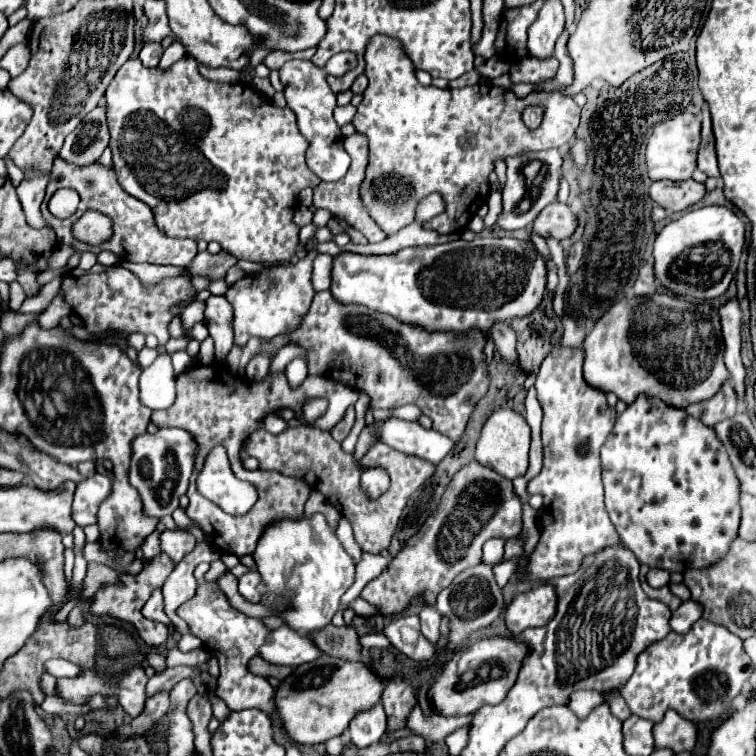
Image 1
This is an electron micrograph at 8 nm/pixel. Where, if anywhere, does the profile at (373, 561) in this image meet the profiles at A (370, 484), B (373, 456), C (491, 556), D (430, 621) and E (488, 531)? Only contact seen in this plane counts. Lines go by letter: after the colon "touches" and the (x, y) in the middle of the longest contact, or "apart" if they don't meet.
A: apart
B: touches (371, 553)
C: apart
D: apart
E: touches (375, 577)

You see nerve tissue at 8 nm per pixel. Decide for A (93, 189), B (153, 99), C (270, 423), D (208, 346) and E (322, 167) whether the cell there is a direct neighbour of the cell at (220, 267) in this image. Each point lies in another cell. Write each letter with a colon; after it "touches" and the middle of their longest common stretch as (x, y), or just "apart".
A: touches (193, 259)
B: touches (231, 254)
C: apart
D: apart
E: apart

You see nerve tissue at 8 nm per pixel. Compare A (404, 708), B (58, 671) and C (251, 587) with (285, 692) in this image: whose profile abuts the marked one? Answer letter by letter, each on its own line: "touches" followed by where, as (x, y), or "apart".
A: touches (382, 692)
B: apart
C: apart

